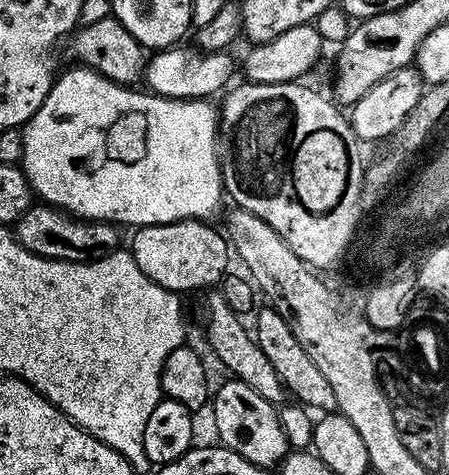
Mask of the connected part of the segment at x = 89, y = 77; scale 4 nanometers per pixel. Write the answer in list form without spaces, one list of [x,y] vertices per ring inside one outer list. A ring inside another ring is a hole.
[[[76,64],[73,67],[73,70],[66,71],[64,75],[61,73],[53,81],[46,100],[42,100],[42,108],[38,108],[36,115],[22,127],[22,144],[24,145],[22,169],[28,178],[29,186],[32,187],[33,195],[41,203],[57,206],[59,210],[73,214],[76,218],[88,218],[91,222],[110,222],[119,224],[121,227],[161,226],[171,222],[181,222],[187,218],[212,220],[212,217],[220,210],[220,197],[223,199],[226,194],[224,178],[220,174],[217,107],[211,106],[212,102],[208,100],[169,98],[153,92],[143,94],[142,91],[136,90],[140,88],[119,86],[109,78],[102,77],[90,66]]]

